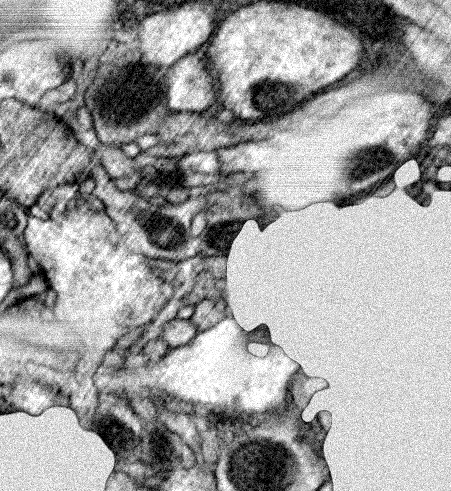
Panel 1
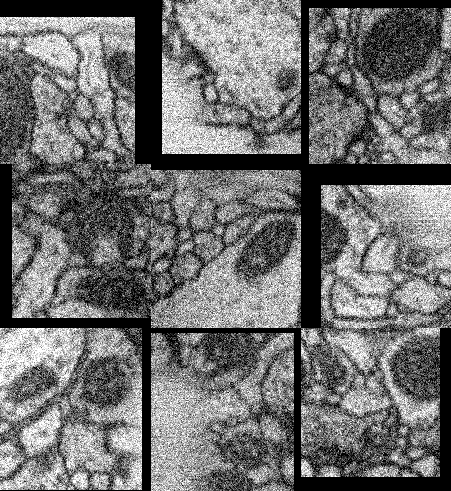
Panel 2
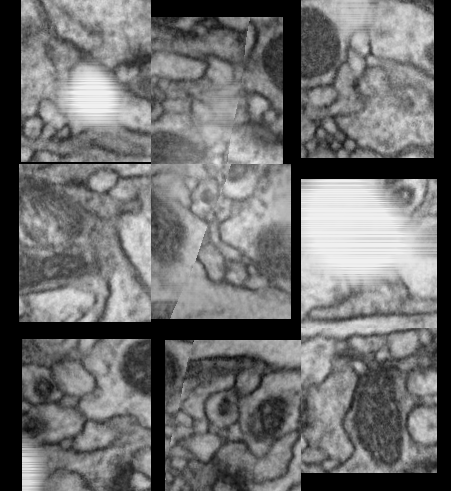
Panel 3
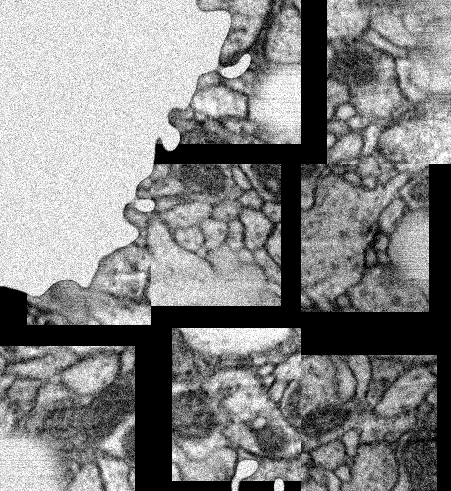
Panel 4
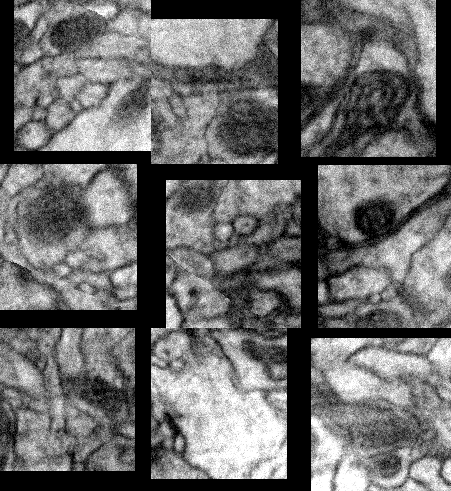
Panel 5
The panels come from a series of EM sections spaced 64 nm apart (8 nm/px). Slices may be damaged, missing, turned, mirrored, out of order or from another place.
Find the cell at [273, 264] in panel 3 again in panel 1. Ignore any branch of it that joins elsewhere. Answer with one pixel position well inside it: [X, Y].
[103, 291]

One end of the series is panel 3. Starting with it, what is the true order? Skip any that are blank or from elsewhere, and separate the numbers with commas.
3, 2, 1, 5, 4

